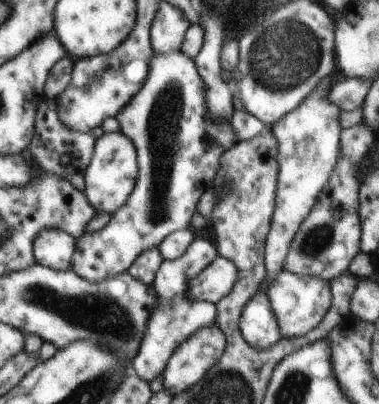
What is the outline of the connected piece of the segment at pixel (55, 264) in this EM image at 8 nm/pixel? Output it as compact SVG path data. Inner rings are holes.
M45 229L33 245L35 263L53 270L68 271L75 252L76 241L70 234L57 229Z

